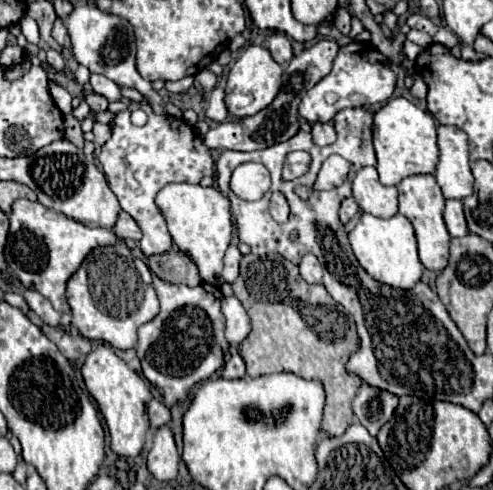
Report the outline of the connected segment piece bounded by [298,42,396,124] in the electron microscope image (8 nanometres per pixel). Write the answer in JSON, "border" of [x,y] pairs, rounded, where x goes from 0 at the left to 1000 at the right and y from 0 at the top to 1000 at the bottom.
{"border":[[[714,86],[690,98],[682,135],[673,139],[673,147],[657,155],[633,184],[621,188],[621,196],[613,200],[613,212],[604,216],[604,233],[621,241],[629,253],[669,249],[677,233],[694,220],[722,220],[722,216],[783,208],[795,196],[799,176],[803,176],[803,155],[791,143],[791,127],[755,90]]]}

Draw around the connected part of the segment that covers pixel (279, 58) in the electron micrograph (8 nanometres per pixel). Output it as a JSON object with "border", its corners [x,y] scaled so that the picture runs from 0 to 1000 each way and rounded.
{"border":[[[552,69],[544,78],[544,102],[552,110],[552,118],[564,127],[564,131],[580,131],[596,118],[596,106],[592,106],[592,90],[588,82],[576,73],[576,69]]]}

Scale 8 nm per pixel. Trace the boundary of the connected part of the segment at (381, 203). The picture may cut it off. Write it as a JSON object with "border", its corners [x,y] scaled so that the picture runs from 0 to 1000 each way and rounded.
{"border":[[[734,343],[722,355],[714,400],[738,433],[763,445],[795,445],[807,433],[807,388],[803,380],[775,380],[763,343]]]}

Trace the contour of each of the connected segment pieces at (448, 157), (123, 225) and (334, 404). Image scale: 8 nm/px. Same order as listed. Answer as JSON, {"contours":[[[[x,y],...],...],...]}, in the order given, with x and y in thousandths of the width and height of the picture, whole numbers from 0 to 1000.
{"contours":[[[[888,257],[892,327],[880,363],[901,404],[945,404],[957,396],[957,351],[949,339],[949,278],[921,257]]],[[[243,433],[239,453],[235,453],[235,461],[231,461],[231,478],[235,478],[239,486],[247,486],[247,490],[264,486],[264,490],[272,490],[272,494],[280,494],[280,490],[288,486],[288,473],[284,473],[280,457],[276,457],[272,445],[268,445],[264,437],[256,437],[256,433]]],[[[495,522],[487,535],[487,563],[471,580],[471,592],[511,653],[511,678],[487,706],[487,722],[499,739],[503,763],[519,771],[519,767],[556,763],[556,759],[596,759],[613,771],[649,771],[661,792],[653,878],[669,890],[698,886],[698,878],[714,865],[710,820],[734,784],[726,767],[718,767],[714,759],[702,759],[702,735],[726,714],[726,682],[718,661],[702,649],[698,629],[665,600],[665,592],[653,580],[621,580],[609,567],[604,543],[588,539],[572,522],[556,522],[552,531],[548,527],[507,531],[503,522]]]]}

